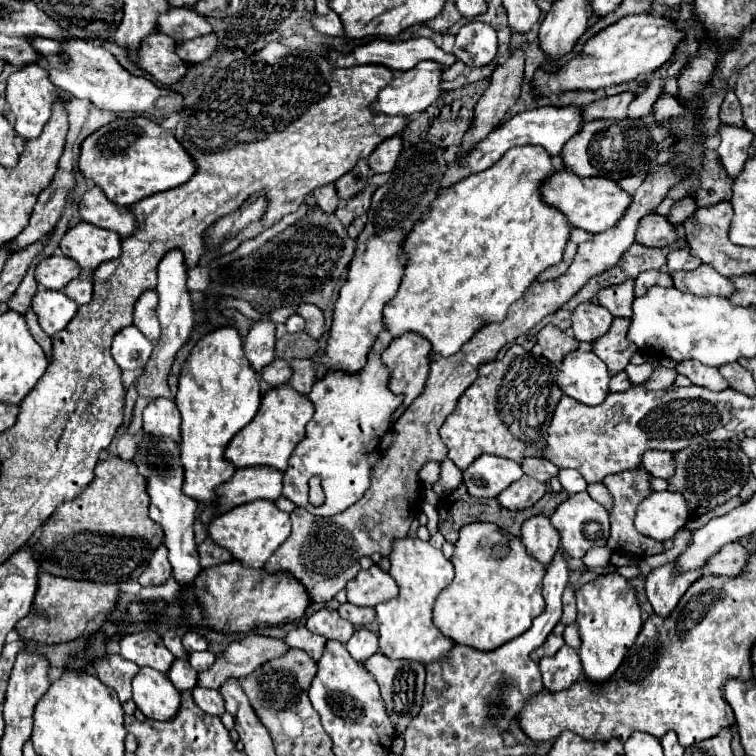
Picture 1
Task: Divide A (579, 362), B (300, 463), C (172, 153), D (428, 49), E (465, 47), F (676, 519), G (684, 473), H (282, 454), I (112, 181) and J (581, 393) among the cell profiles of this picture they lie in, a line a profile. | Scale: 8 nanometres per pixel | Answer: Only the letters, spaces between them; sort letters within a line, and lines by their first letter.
A J
B
C I
D
E
F
G
H

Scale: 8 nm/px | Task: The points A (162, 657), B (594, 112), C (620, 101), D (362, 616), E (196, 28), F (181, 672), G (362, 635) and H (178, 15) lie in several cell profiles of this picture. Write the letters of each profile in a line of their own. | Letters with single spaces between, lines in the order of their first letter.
A
B C
D
E H
F
G

